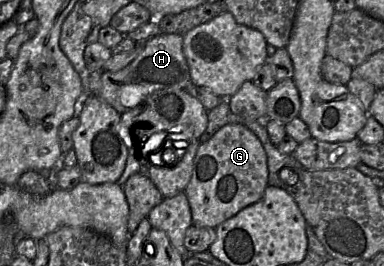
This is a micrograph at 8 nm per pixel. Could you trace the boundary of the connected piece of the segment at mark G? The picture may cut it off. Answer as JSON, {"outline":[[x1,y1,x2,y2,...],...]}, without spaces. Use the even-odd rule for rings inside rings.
{"outline":[[242,124,223,126,208,141,200,144,194,158,191,179,184,191,191,208,192,225,216,228,240,210,259,201,267,186,267,155,258,137]]}

